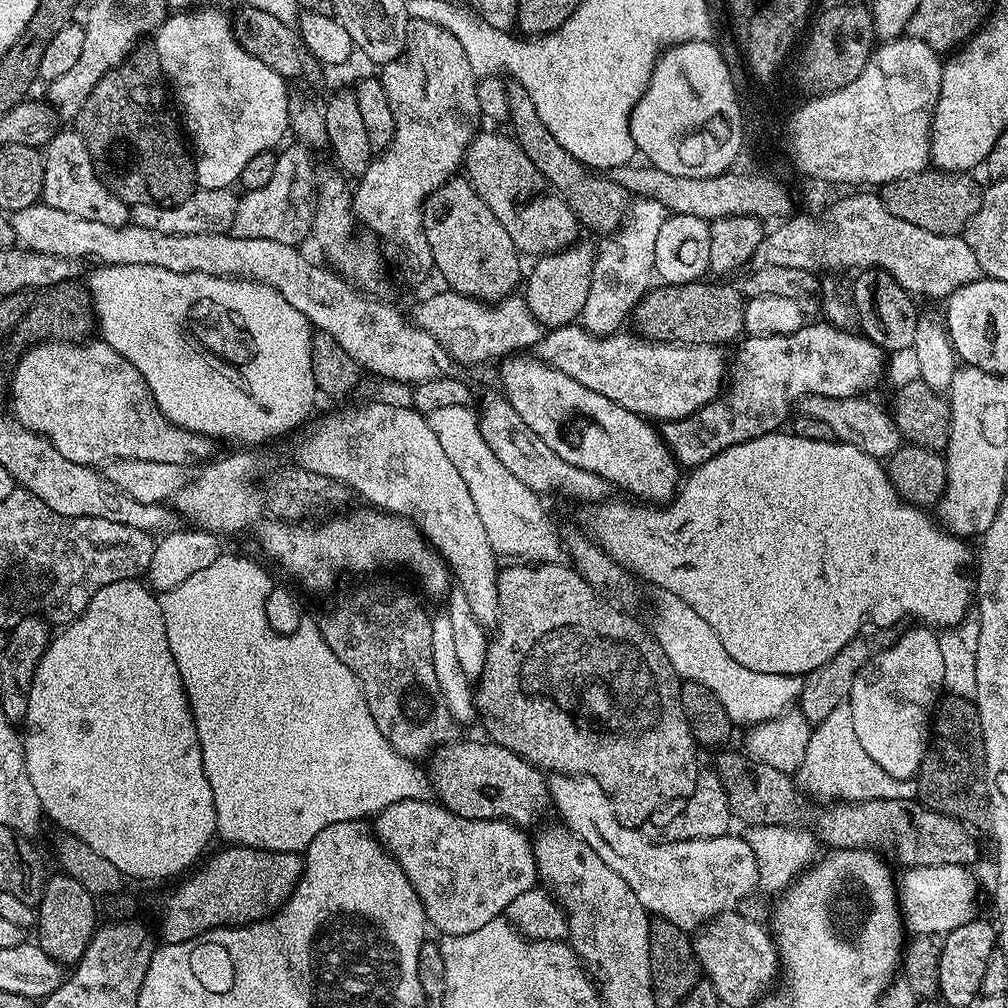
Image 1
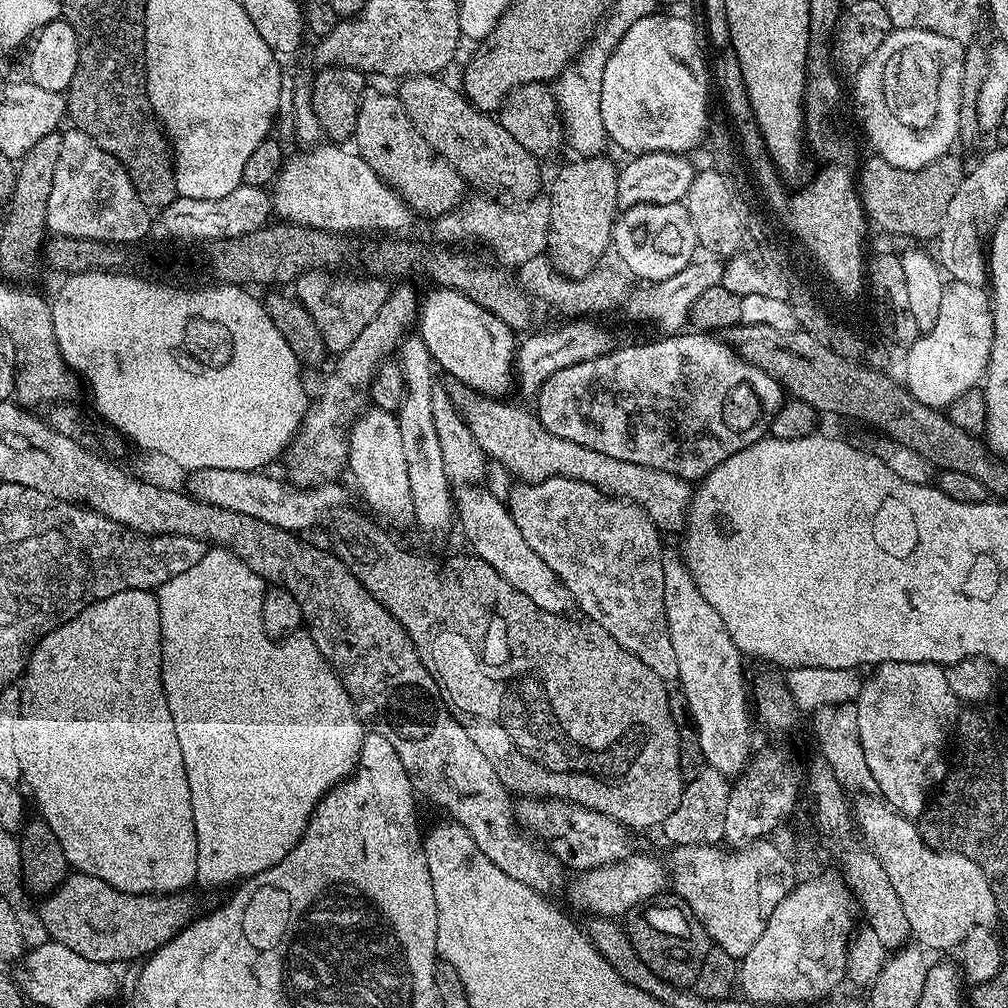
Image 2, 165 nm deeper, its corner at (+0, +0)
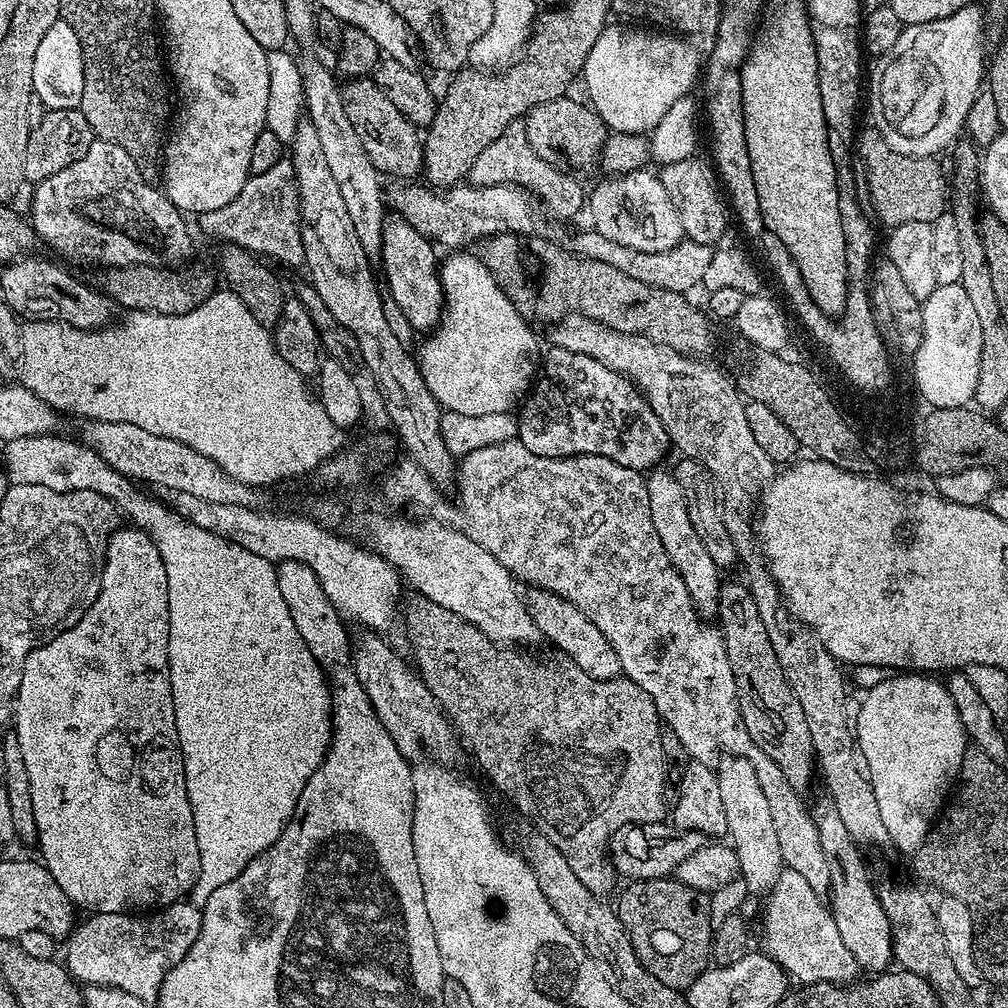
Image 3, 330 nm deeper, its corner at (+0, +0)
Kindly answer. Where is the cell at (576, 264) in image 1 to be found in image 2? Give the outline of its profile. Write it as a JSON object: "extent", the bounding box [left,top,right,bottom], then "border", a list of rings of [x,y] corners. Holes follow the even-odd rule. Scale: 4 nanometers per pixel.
{"extent":[548,154,621,277],"border":[[[601,154],[598,156],[581,156],[573,159],[574,162],[564,165],[558,172],[551,188],[548,192],[548,199],[550,203],[549,210],[549,236],[548,236],[548,255],[551,259],[555,269],[561,274],[568,277],[582,277],[586,274],[590,274],[593,268],[597,267],[601,263],[600,260],[604,256],[604,251],[609,251],[612,248],[612,228],[616,225],[616,218],[618,213],[621,211],[621,204],[619,202],[618,194],[618,180],[620,174],[620,168],[618,164],[615,164],[612,160],[607,160],[607,155]]]}

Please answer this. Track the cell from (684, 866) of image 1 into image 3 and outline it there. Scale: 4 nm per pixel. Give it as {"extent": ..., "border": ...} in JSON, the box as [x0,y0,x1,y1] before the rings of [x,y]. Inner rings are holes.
{"extent":[763,867,862,986],"border":[[[785,867],[779,878],[773,882],[767,896],[768,905],[764,908],[765,946],[763,945],[763,947],[766,949],[767,955],[771,956],[793,981],[801,980],[799,983],[804,986],[818,983],[844,986],[855,981],[859,977],[856,975],[861,975],[862,969],[858,966],[854,954],[850,954],[850,950],[846,950],[846,946],[838,934],[838,926],[834,922],[829,905],[817,896],[816,891],[810,886],[810,882],[806,882],[806,878],[802,878],[802,874],[798,874],[790,867]]]}

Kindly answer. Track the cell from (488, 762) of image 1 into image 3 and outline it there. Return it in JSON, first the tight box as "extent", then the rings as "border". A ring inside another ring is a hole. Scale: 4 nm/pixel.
{"extent":[607,822,706,881],"border":[[[671,822],[659,824],[629,824],[620,828],[608,841],[607,851],[610,853],[612,867],[625,881],[662,880],[671,877],[694,850],[705,844],[706,838],[701,832],[682,830]]]}

